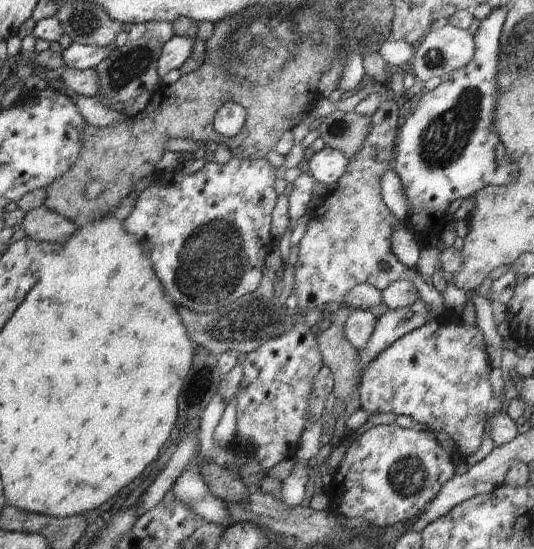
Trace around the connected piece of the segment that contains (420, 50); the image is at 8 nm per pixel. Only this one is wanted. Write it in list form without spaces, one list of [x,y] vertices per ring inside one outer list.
[[[447,23],[425,34],[424,41],[416,47],[408,70],[422,82],[434,76],[442,78],[466,66],[472,60],[474,51],[473,35]]]

